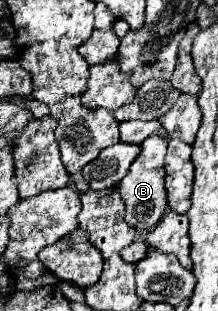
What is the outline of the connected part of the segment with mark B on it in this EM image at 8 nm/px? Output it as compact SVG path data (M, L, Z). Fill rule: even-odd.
M159 135L147 137L147 141L141 143L143 151L135 163L131 163L131 171L127 177L121 179L117 185L119 193L123 195L125 203L125 221L139 229L139 231L151 231L163 217L167 207L167 191L165 191L165 151L167 151L167 139Z

